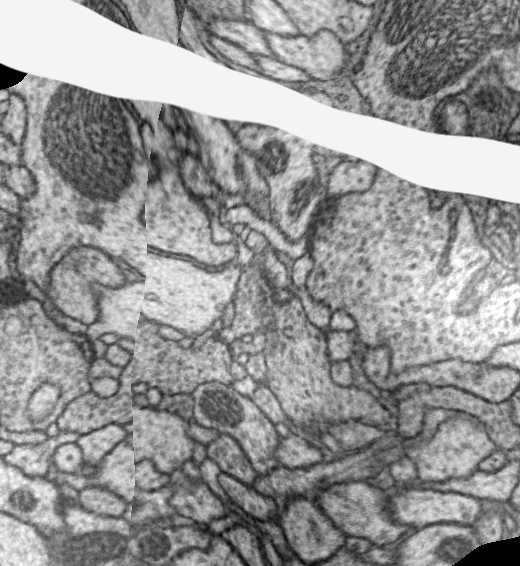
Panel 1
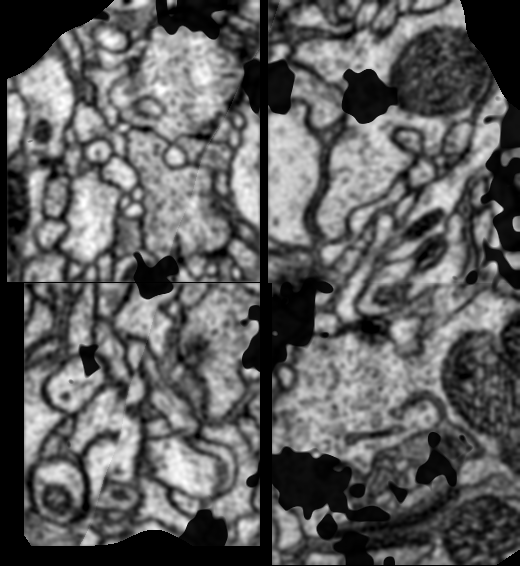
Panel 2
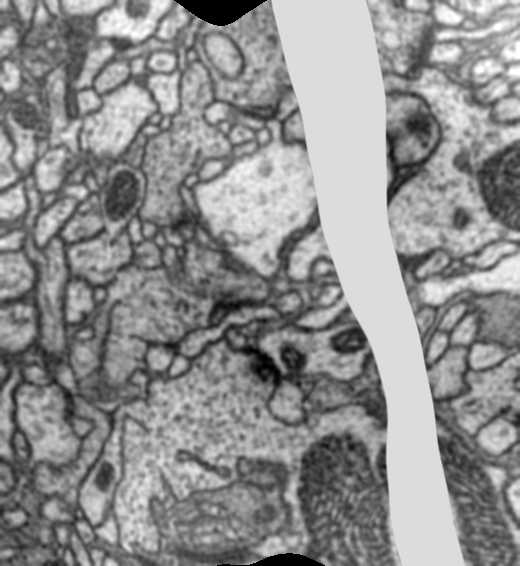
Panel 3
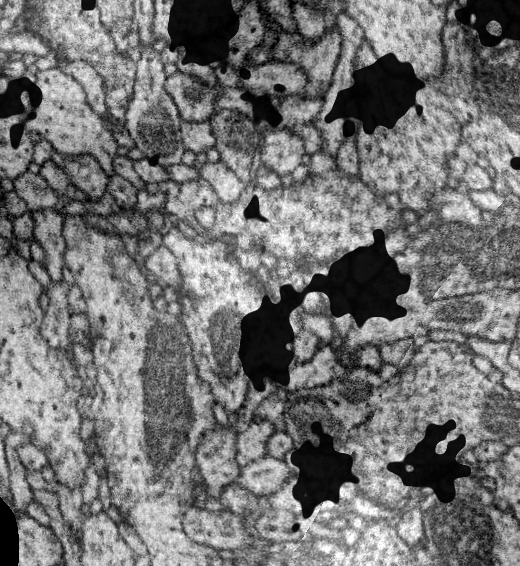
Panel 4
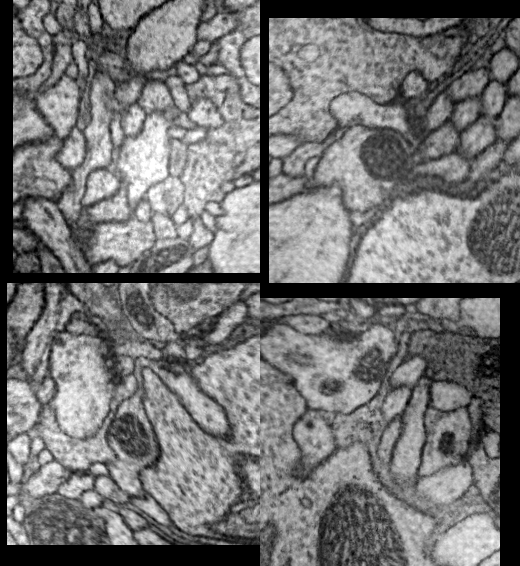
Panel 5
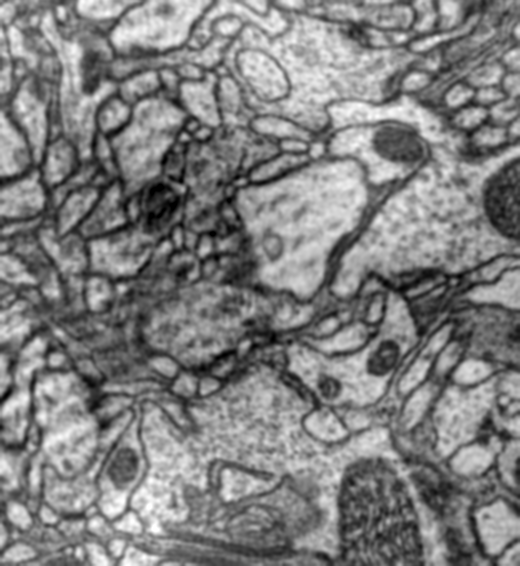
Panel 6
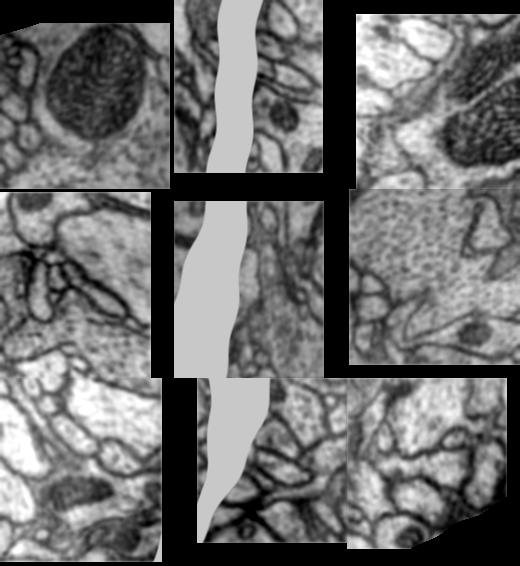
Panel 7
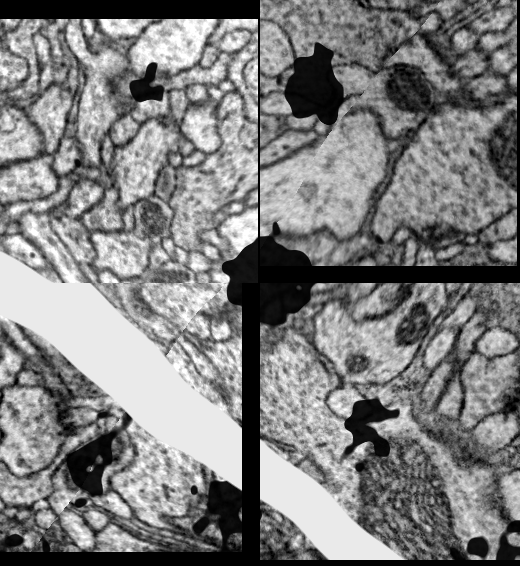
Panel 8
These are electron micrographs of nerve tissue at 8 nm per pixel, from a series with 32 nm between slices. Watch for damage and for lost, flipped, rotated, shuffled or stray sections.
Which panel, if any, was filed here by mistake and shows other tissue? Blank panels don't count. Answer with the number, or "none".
4

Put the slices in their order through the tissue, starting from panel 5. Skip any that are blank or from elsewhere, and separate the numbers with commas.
5, 8, 6, 7, 3, 1, 2

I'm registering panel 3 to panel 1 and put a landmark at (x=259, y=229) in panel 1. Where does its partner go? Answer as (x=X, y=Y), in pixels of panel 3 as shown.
(x=296, y=311)

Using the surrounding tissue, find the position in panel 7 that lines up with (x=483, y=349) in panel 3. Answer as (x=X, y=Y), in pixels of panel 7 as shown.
(x=272, y=19)

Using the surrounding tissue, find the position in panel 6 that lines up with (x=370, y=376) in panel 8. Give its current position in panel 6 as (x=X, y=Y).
(x=346, y=401)

